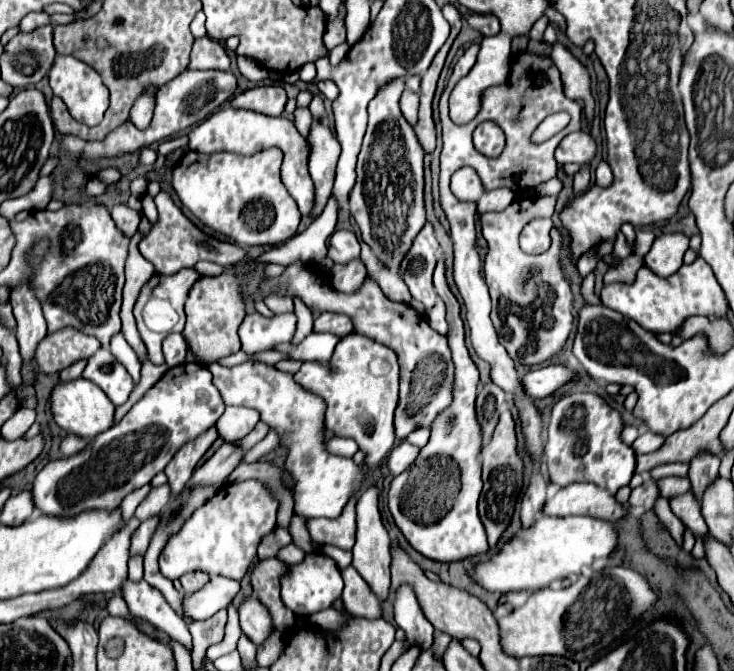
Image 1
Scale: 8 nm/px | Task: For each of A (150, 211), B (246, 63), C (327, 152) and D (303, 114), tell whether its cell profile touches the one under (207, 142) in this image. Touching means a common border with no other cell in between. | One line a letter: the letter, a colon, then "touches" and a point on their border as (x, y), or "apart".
A: apart
B: apart
C: touches (310, 175)
D: touches (297, 129)

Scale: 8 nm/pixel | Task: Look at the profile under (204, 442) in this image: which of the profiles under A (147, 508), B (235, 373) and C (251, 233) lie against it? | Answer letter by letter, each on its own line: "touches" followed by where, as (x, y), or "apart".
A: touches (169, 489)
B: apart
C: apart

